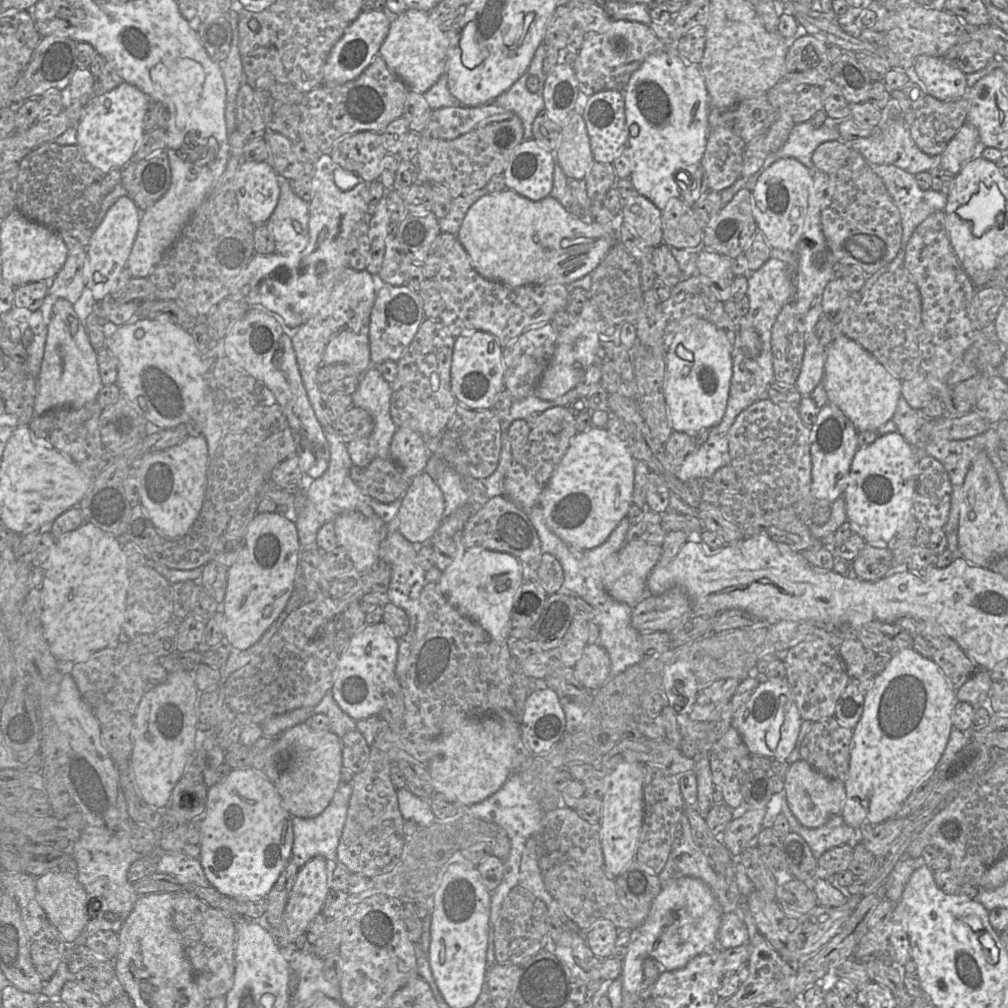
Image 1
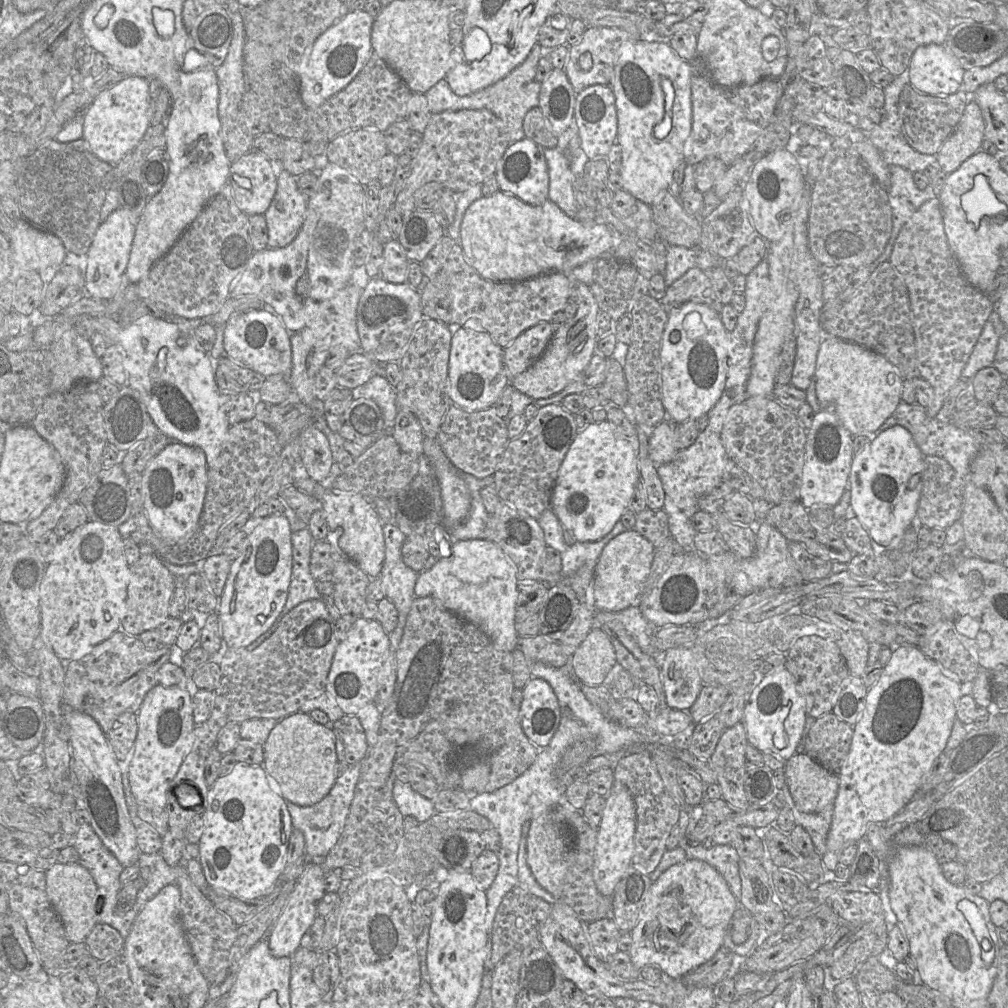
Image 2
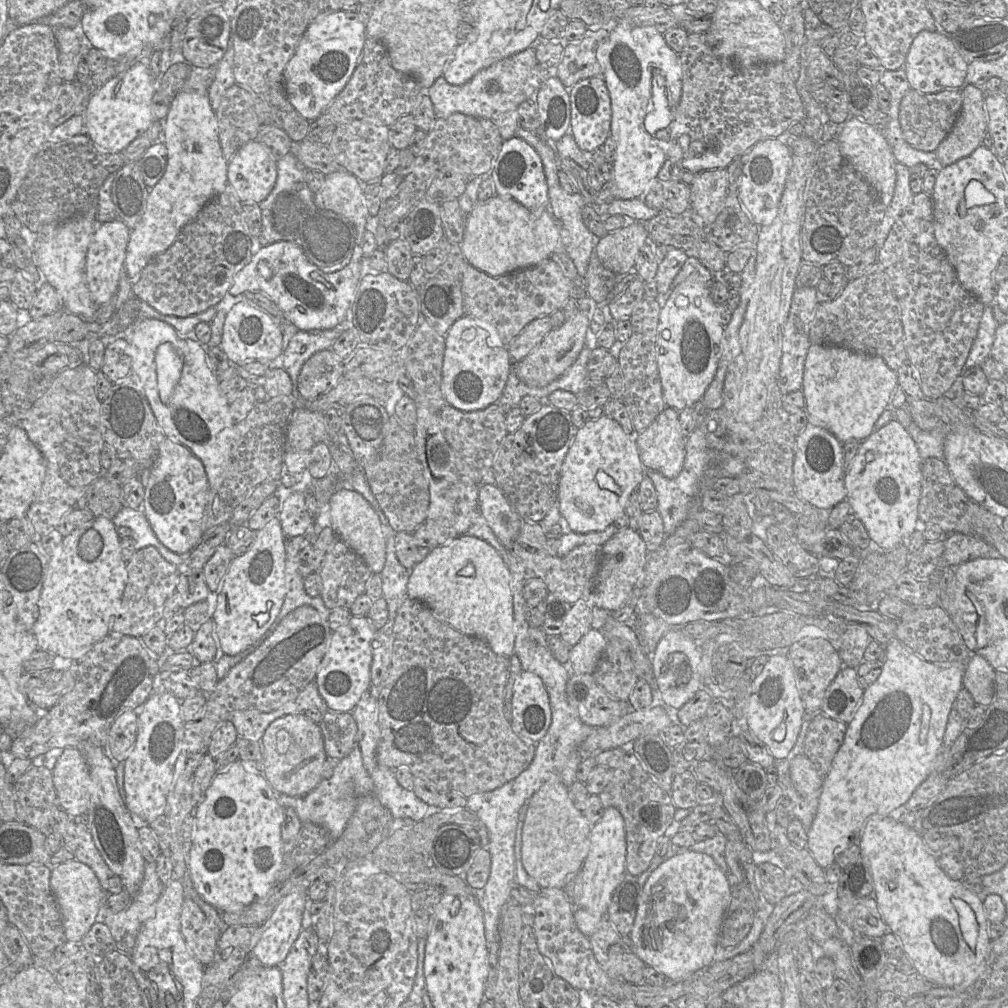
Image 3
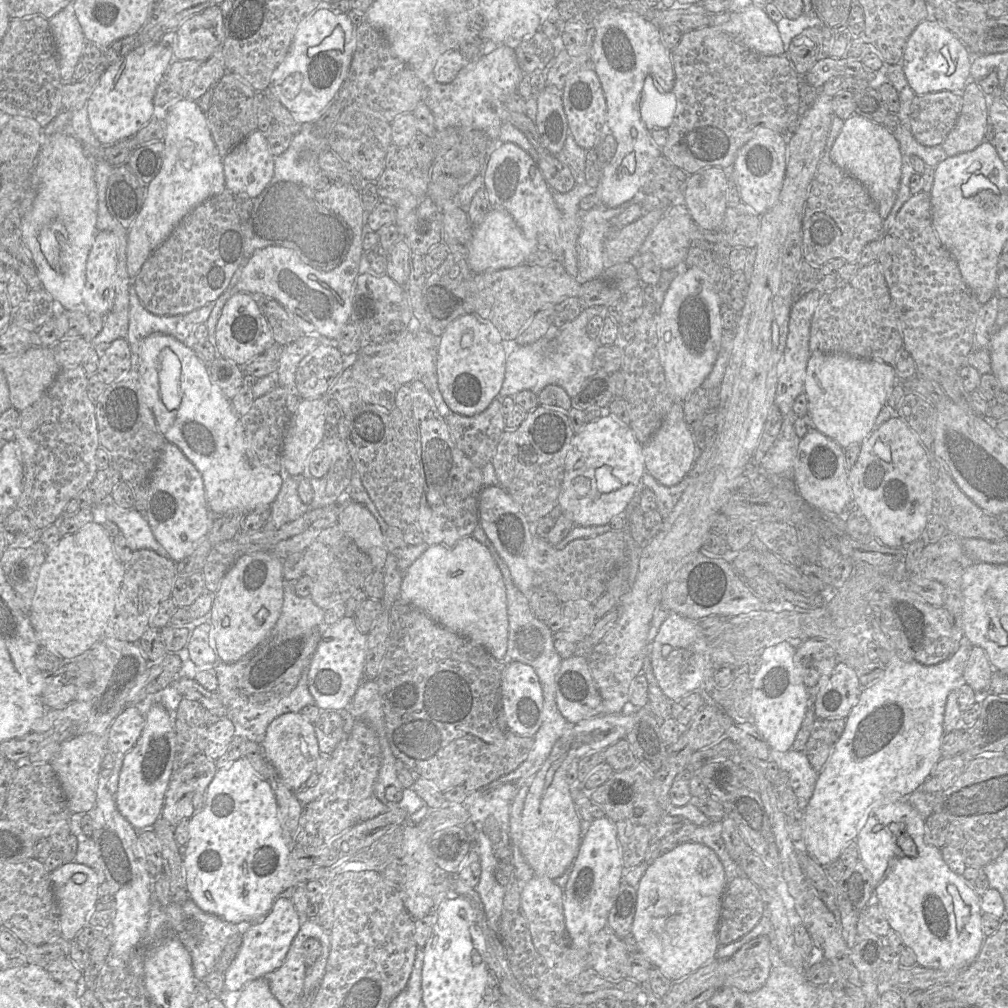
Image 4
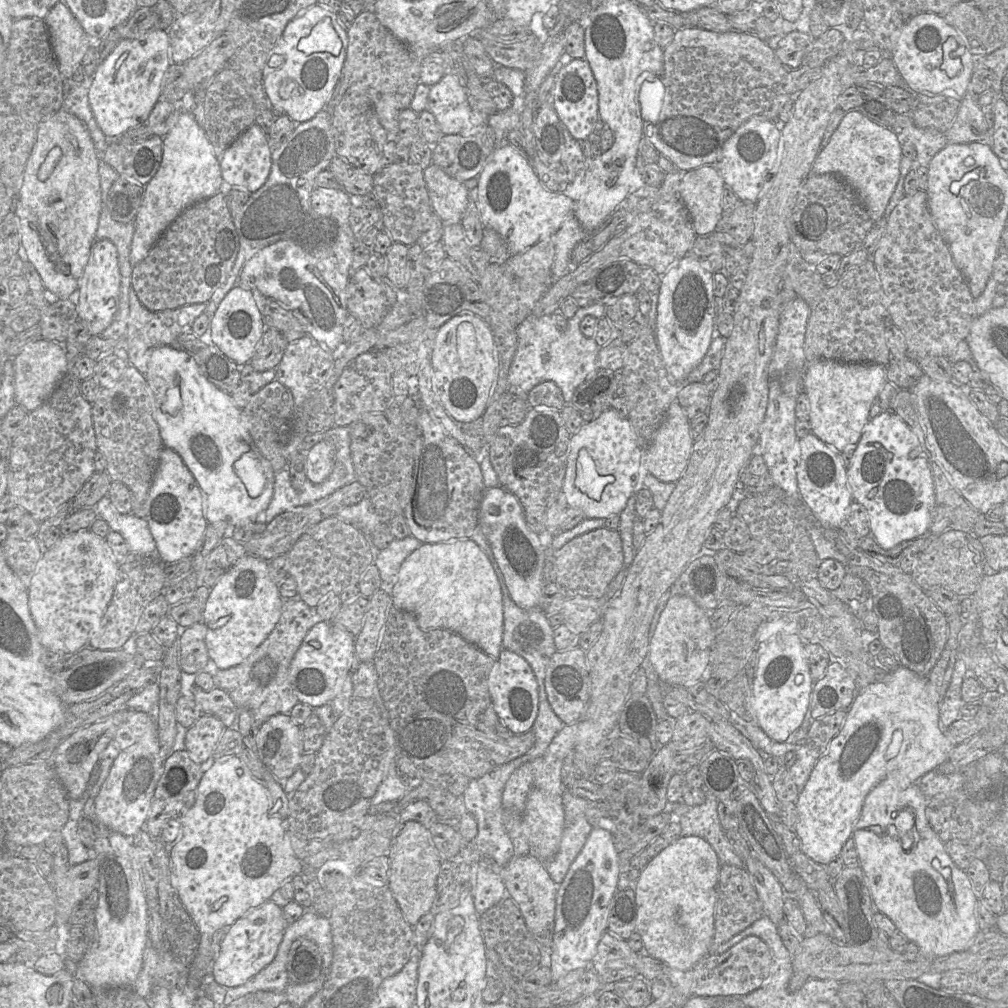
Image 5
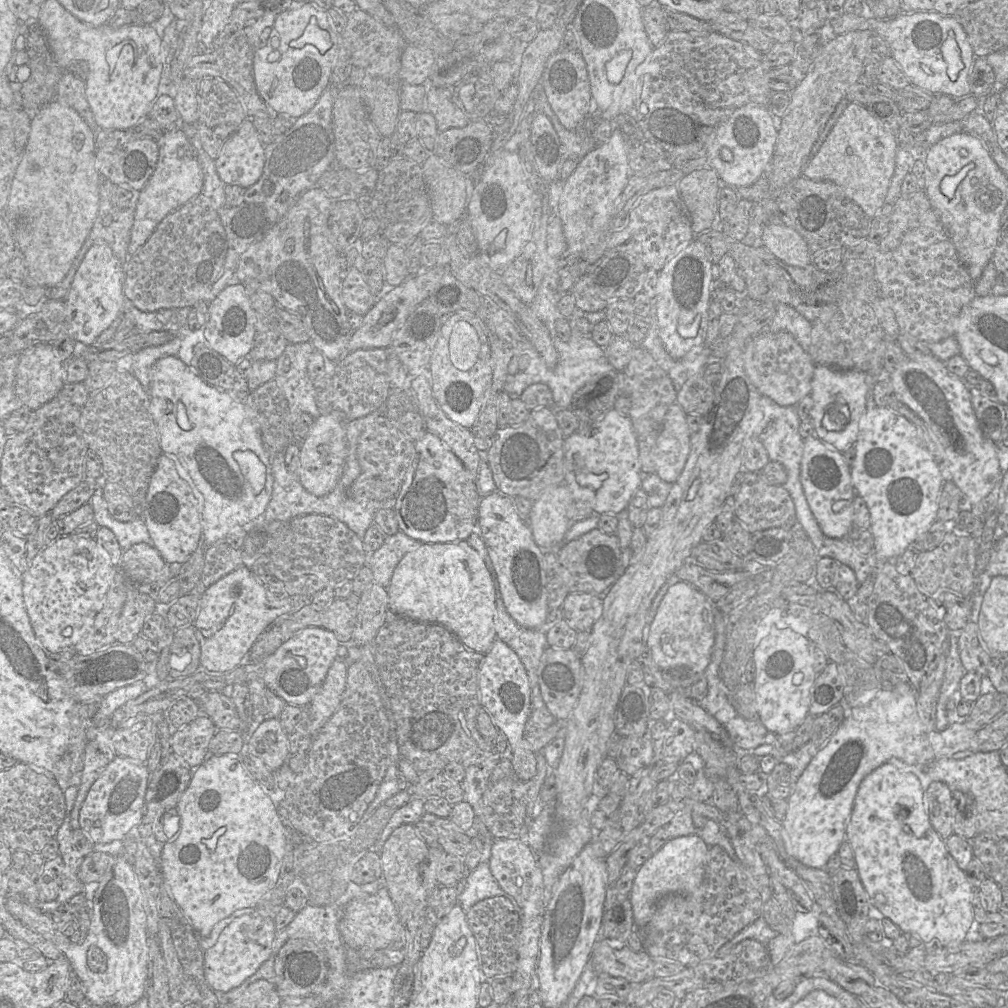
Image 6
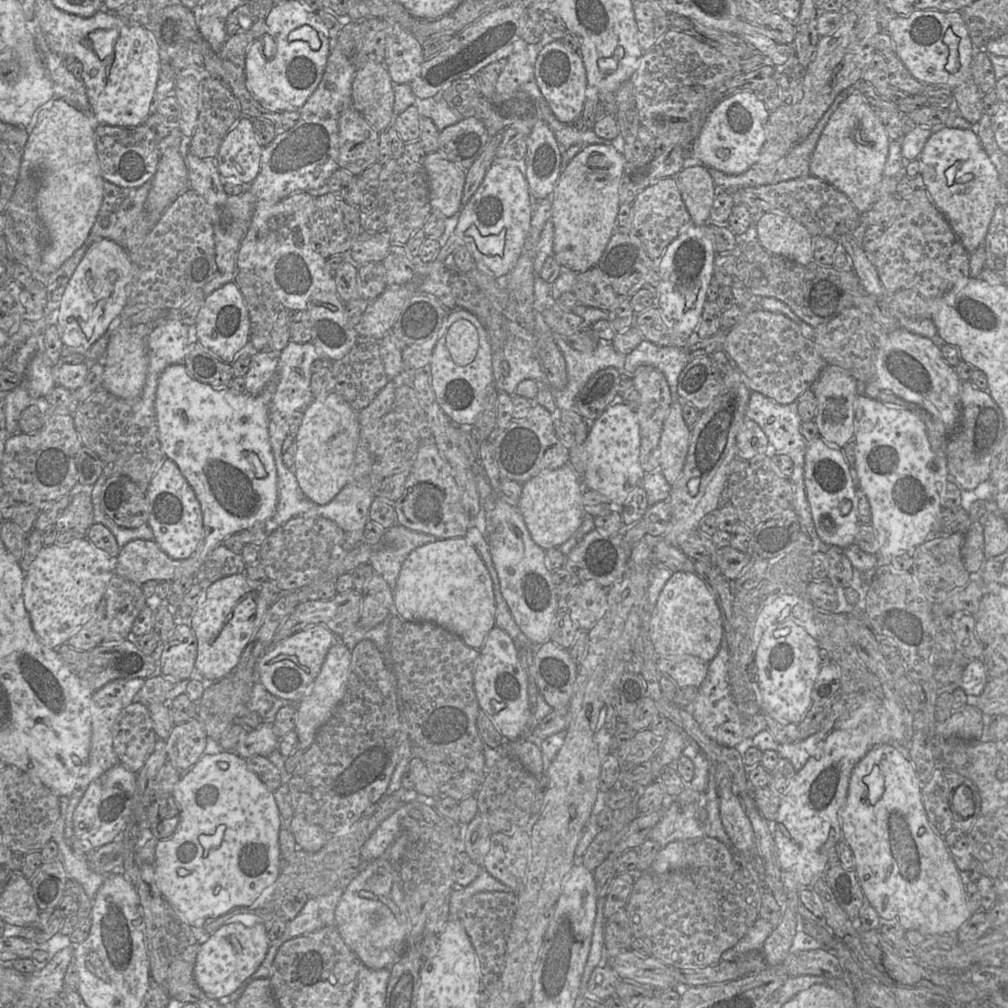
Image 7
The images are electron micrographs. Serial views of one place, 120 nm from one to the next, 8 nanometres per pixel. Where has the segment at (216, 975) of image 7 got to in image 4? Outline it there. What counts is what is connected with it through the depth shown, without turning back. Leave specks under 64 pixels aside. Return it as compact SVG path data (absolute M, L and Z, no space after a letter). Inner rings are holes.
M278 898L261 920L249 924L242 932L240 949L223 974L224 989L226 991L241 991L247 983L278 969L283 964L299 928L300 918L292 899Z

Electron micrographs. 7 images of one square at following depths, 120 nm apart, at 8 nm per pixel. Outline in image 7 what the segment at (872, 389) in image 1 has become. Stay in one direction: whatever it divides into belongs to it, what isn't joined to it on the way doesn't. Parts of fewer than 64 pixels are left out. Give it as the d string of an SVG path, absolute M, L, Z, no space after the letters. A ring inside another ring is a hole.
M826 365L812 387L817 399L817 414L814 422L820 437L840 449L853 439L854 401L857 396L857 380L838 366Z

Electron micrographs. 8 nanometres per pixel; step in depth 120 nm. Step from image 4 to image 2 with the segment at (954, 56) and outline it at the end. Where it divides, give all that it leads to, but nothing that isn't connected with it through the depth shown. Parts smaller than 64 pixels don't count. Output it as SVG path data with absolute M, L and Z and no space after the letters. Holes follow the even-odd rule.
M930 44L915 50L908 71L909 84L920 93L948 96L960 90L966 70L944 45Z

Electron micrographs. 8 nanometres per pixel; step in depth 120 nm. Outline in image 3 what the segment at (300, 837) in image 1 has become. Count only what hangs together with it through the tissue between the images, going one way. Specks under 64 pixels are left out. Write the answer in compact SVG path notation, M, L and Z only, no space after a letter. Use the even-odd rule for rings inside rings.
M356 743L352 751L339 760L333 775L323 778L310 793L301 797L278 794L278 801L284 808L293 808L302 823L323 827L330 839L335 841L343 834L359 800L371 793L374 793L374 783L364 766L360 746Z

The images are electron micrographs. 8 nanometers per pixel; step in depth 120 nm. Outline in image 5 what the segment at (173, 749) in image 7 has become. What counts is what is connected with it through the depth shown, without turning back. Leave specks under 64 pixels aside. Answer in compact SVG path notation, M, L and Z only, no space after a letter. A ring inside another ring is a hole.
M201 715L185 733L185 750L190 757L201 764L213 756L214 750L226 727L211 715Z

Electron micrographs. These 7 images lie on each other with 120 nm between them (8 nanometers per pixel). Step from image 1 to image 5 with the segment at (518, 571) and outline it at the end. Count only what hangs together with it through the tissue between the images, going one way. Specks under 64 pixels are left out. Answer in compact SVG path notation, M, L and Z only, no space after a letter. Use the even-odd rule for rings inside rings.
M471 538L446 542L422 543L402 563L392 586L382 584L392 598L392 604L415 615L423 630L445 629L461 636L495 660L503 649L503 601L501 587L494 568L478 544Z

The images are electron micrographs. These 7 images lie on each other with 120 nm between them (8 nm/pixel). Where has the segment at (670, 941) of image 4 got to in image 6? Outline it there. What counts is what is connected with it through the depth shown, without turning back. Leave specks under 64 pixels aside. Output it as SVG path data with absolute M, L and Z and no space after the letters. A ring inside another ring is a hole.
M697 835L672 838L637 870L629 893L636 929L641 931L646 927L657 902L663 896L691 895L701 887L708 861L708 849L709 846Z

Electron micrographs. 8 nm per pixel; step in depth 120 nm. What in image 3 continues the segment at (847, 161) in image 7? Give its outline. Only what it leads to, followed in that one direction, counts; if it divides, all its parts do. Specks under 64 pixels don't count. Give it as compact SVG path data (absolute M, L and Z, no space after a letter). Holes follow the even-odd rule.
M851 116L840 128L838 141L840 151L846 160L870 184L882 204L888 206L895 189L896 159L883 135L883 131L858 117Z

